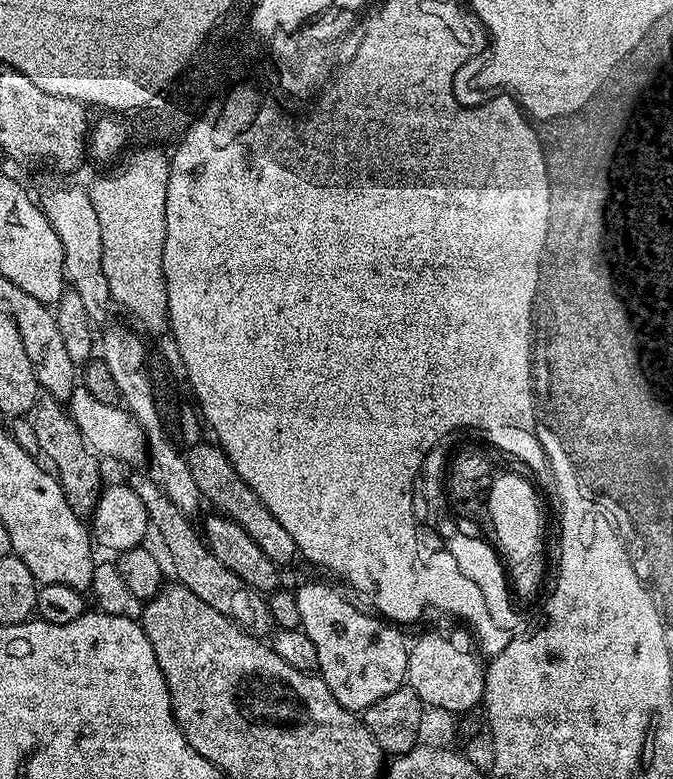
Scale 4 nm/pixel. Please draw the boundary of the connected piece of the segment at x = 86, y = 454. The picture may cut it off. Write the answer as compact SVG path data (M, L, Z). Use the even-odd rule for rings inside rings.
M40 394L31 410L30 419L35 429L35 436L38 437L38 446L43 459L55 469L54 475L64 488L64 496L70 502L70 510L74 510L74 514L78 514L81 518L91 517L96 504L100 501L102 483L100 484L99 462L101 461L97 453L88 447L82 434L76 430L71 411L55 397Z

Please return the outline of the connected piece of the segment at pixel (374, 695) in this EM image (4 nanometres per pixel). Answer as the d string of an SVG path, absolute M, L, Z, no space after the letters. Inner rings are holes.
M304 582L296 588L294 593L298 602L298 611L301 615L300 628L308 635L310 642L314 642L314 650L318 650L318 675L320 679L326 682L330 694L334 694L334 698L343 708L357 714L363 713L365 708L374 706L374 702L378 702L378 698L386 698L386 694L394 694L394 690L405 687L408 678L408 650L410 644L409 641L404 641L404 636L400 633L403 631L399 627L385 622L379 615L371 614L372 616L367 616L366 613L359 612L342 593L335 592L328 584L307 584L307 582Z

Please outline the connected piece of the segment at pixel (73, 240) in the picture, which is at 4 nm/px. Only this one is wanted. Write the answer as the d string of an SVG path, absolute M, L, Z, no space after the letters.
M60 184L49 190L48 197L42 200L42 207L48 221L60 236L64 251L64 273L71 287L81 296L82 306L86 306L93 321L100 322L113 299L106 282L106 270L102 268L102 236L98 214L94 214L94 204L88 197L88 188L79 188L76 184Z

